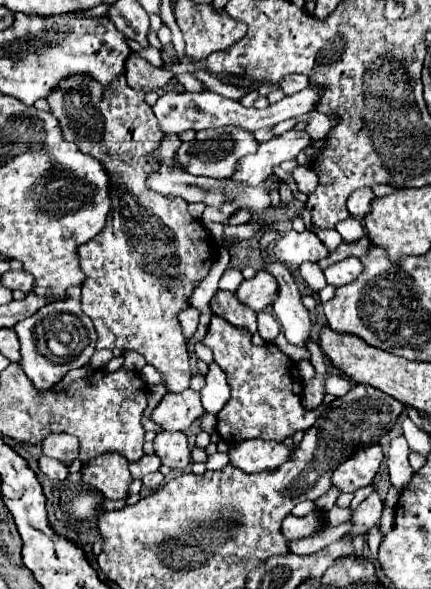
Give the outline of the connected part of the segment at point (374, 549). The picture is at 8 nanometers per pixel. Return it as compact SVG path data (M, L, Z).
M375 526L374 528L372 528L372 530L369 530L367 538L367 545L370 550L370 553L373 557L376 558L378 556L380 544L383 540L383 537L379 530L379 526Z

